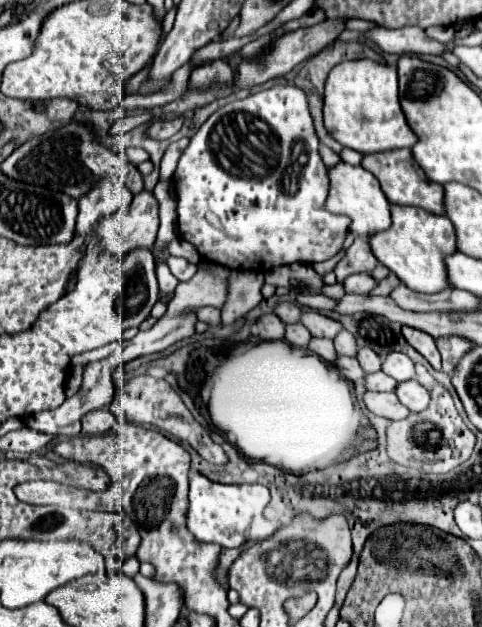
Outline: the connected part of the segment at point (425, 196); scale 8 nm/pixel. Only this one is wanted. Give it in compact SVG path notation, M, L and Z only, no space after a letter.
M392 149L388 153L368 153L360 163L366 171L370 171L382 185L386 199L394 205L416 205L430 213L444 215L444 189L438 183L426 179L424 171L416 165L410 149Z

